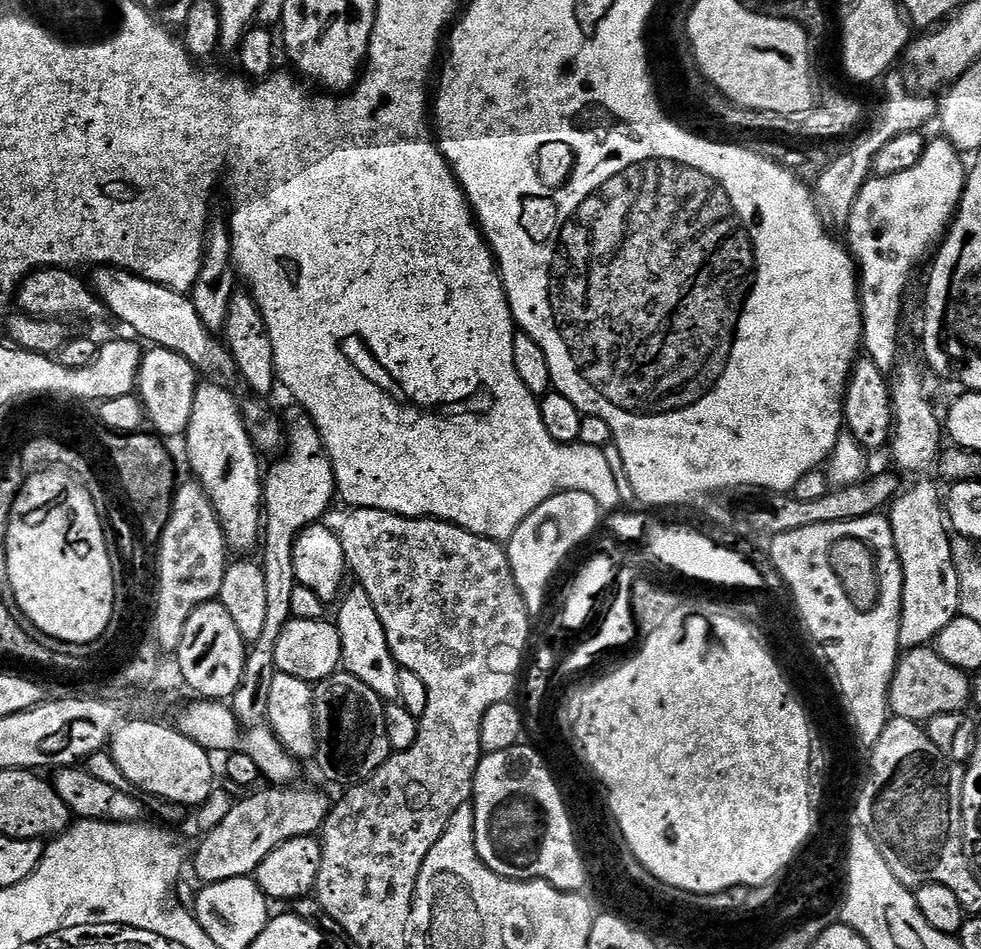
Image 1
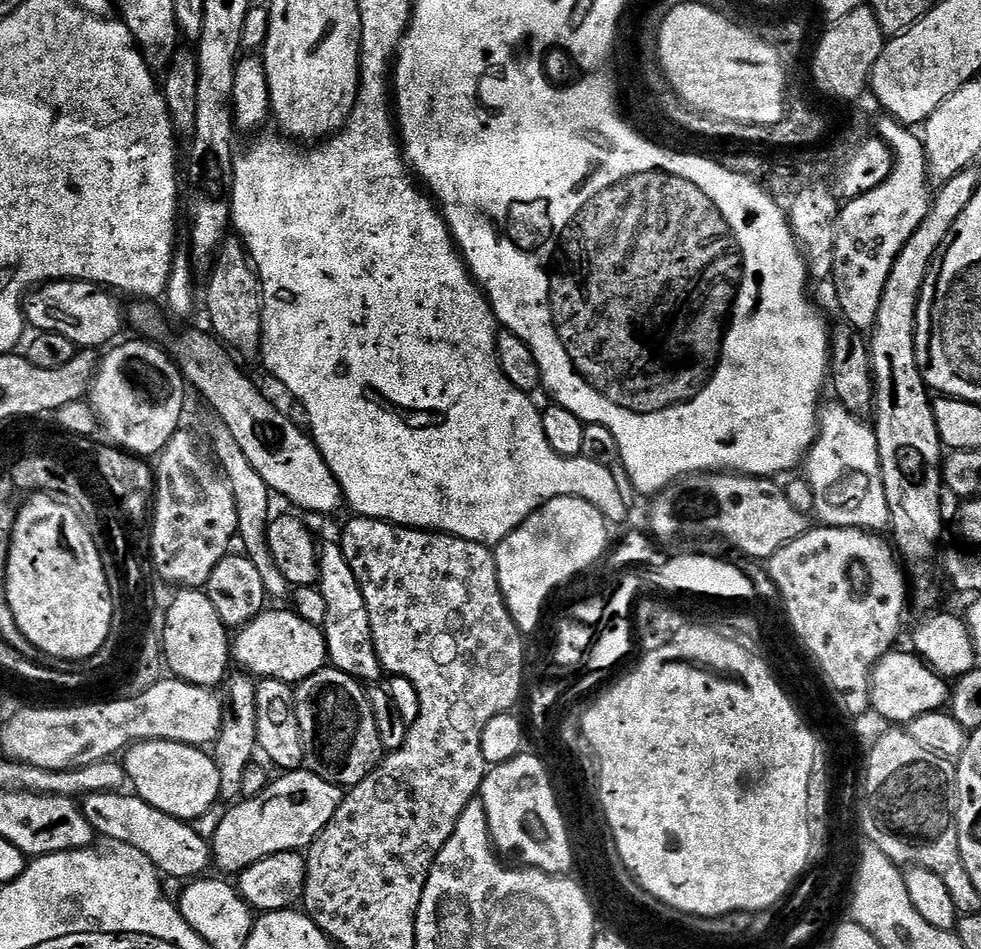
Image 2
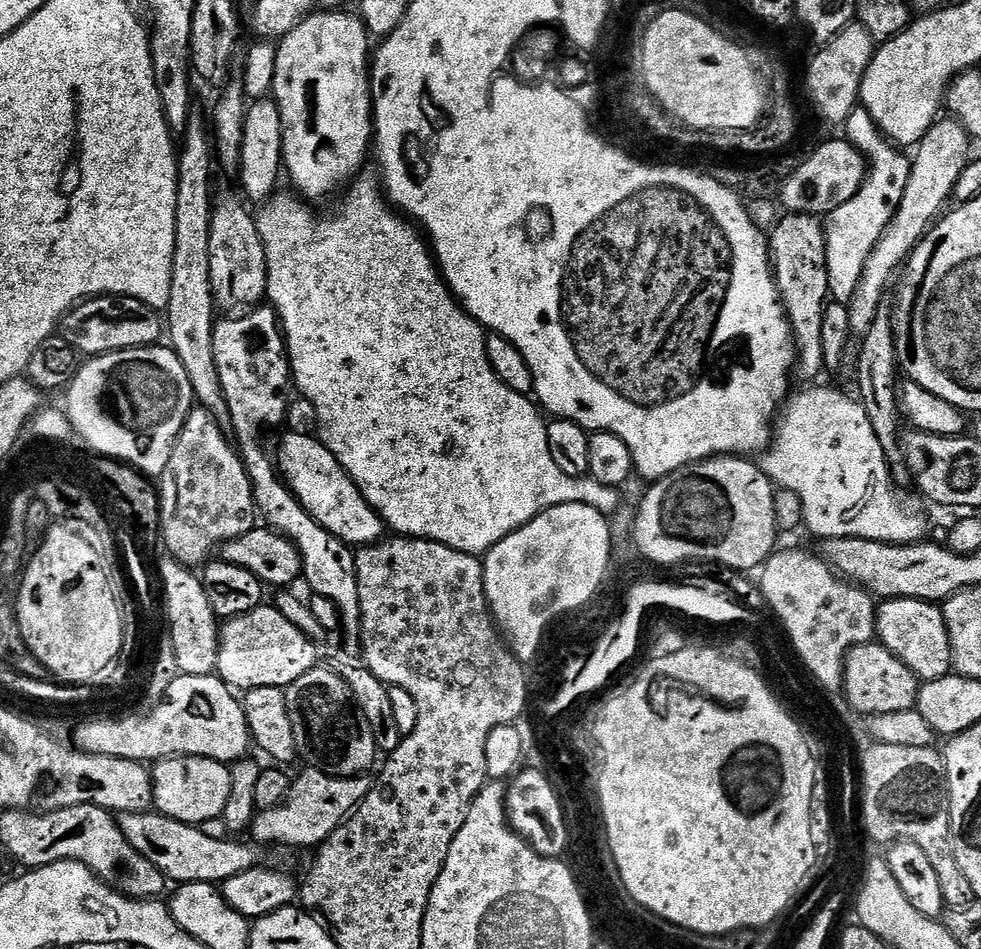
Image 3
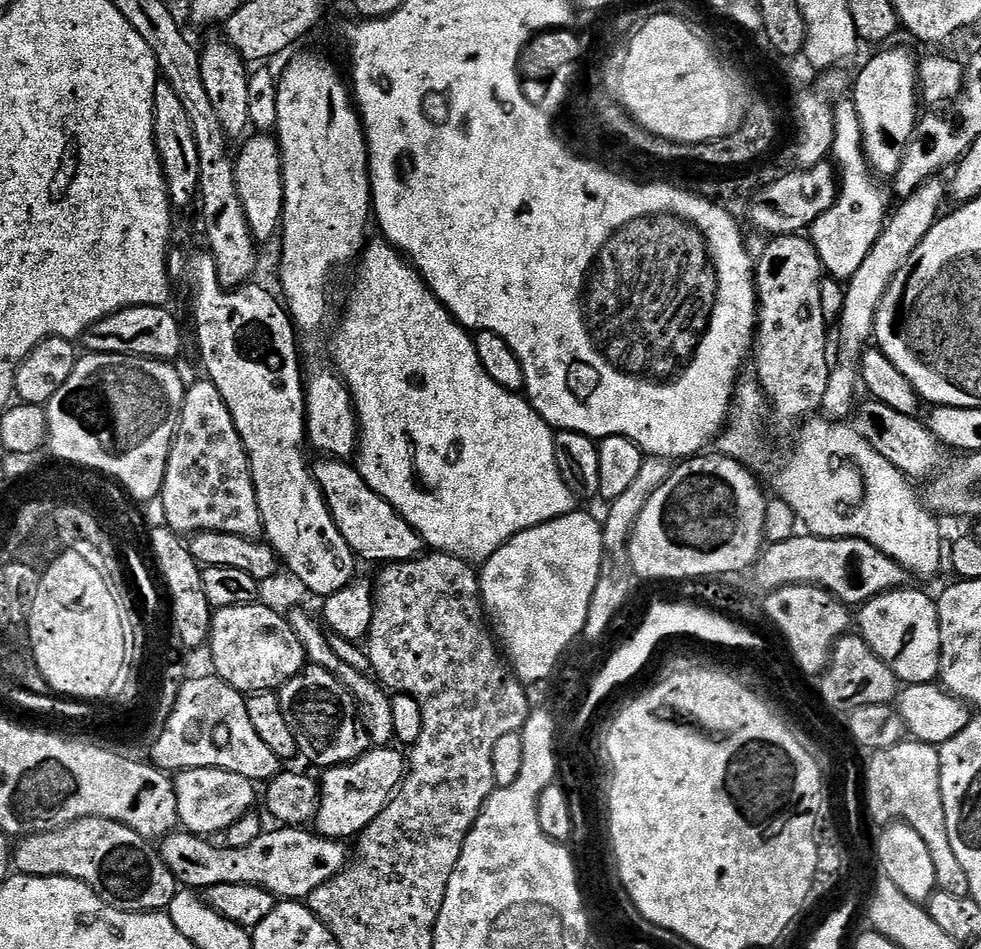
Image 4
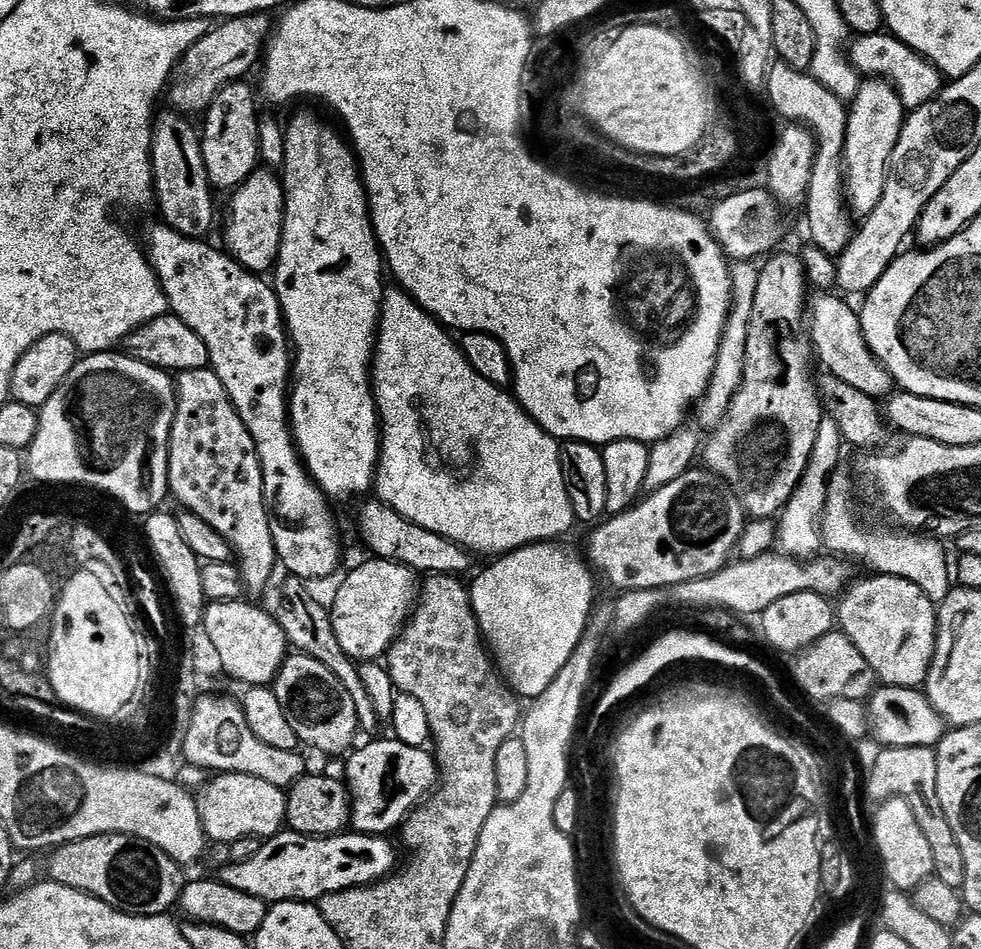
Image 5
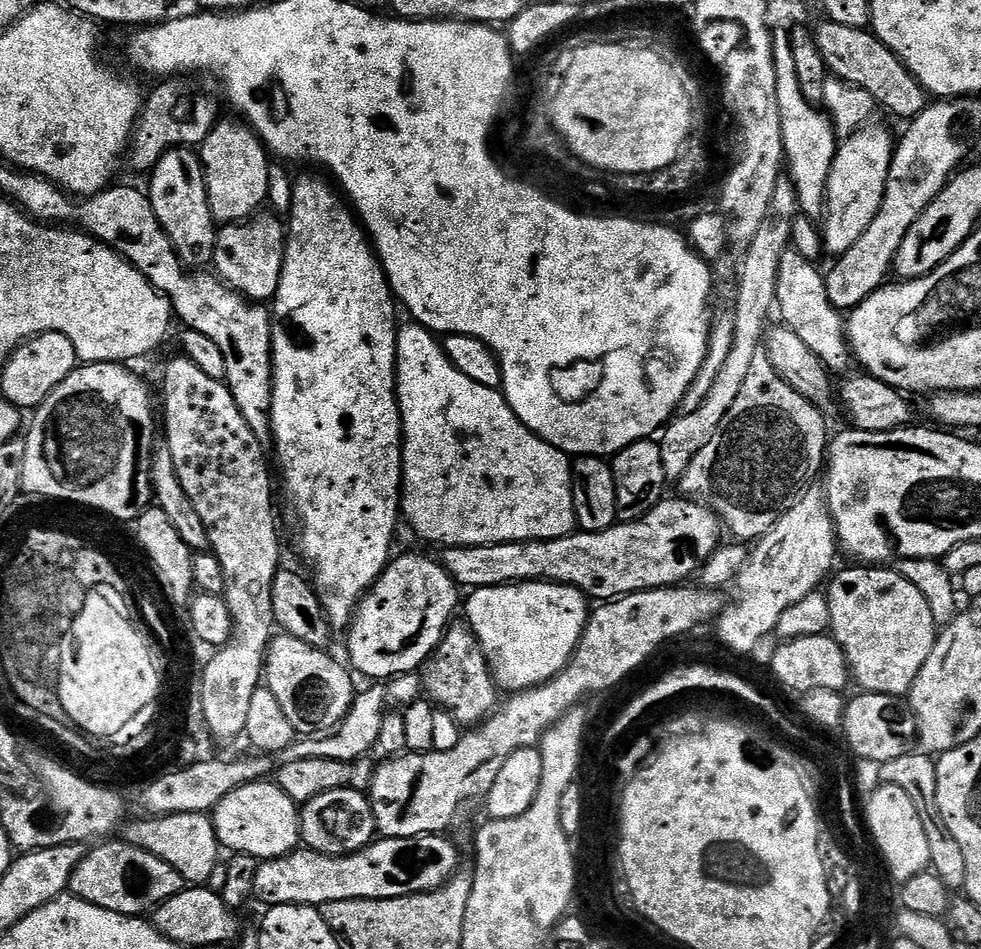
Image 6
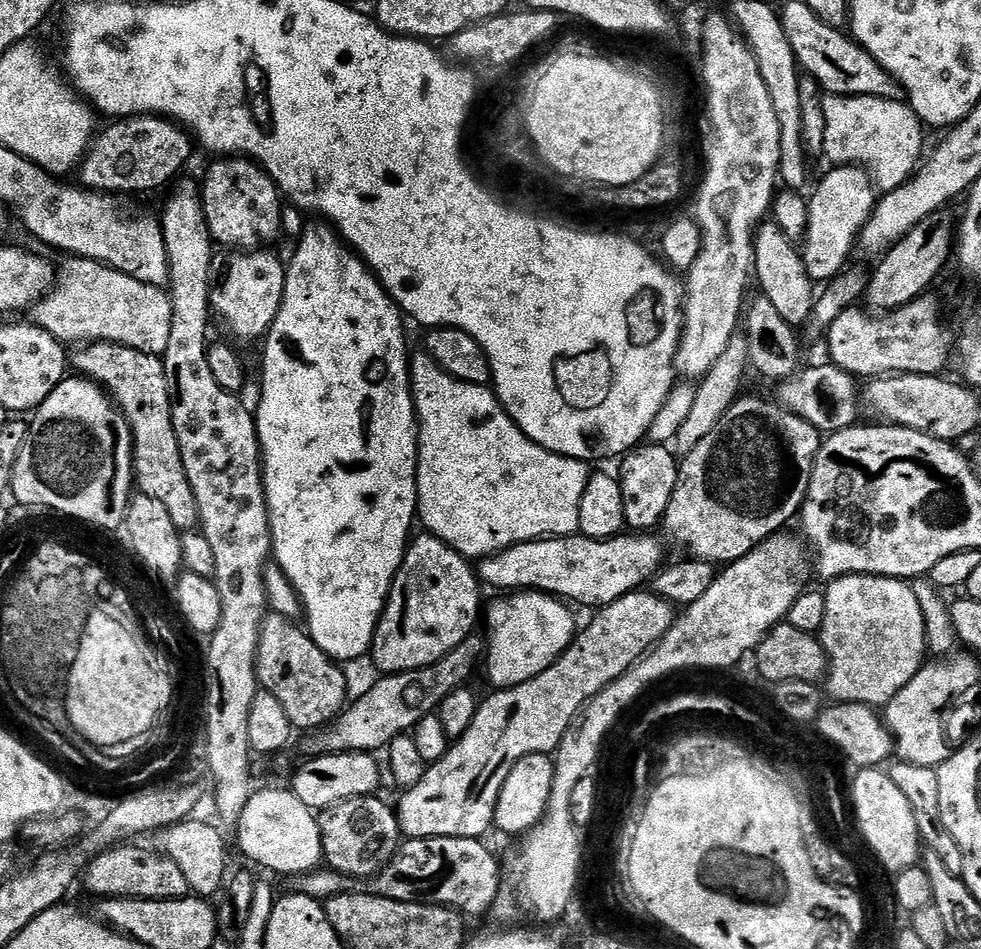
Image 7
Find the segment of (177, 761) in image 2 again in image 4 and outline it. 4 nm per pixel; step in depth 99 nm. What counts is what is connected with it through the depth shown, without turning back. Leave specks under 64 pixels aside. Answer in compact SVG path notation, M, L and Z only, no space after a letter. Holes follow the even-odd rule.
M185 768L183 772L177 772L174 776L174 783L176 785L176 797L178 798L178 814L180 815L180 824L183 831L190 832L194 836L202 836L205 838L215 837L215 832L218 834L224 834L232 823L238 822L248 812L253 811L254 803L258 800L258 792L256 796L257 785L253 781L242 778L242 774L234 774L233 772L227 772L226 770L218 770L217 768Z

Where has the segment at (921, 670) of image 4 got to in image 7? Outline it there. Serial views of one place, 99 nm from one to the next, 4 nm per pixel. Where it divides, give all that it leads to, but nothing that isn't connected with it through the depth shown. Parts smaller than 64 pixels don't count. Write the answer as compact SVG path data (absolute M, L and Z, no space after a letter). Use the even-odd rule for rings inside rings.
M840 576L831 581L824 592L826 618L822 622L818 639L828 656L826 685L833 701L841 704L888 704L918 674L926 660L926 626L922 606L907 580L895 580L889 576Z

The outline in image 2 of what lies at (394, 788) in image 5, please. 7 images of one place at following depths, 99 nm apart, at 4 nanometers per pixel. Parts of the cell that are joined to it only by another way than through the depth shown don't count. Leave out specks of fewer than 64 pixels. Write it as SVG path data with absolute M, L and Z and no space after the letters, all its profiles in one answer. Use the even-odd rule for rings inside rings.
M307 770L286 772L276 777L269 783L263 796L249 796L233 803L228 813L220 820L216 833L210 836L210 847L214 857L215 867L220 867L224 872L239 874L246 871L254 862L262 862L262 858L270 858L270 854L283 852L300 852L326 830L326 826L334 818L338 806L344 801L345 789L334 782L326 782L326 778L318 778L318 774Z

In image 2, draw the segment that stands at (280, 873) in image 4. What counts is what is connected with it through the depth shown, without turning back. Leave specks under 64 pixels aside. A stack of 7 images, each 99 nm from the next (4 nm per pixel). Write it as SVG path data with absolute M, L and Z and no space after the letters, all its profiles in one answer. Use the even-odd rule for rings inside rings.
M127 791L118 792L91 792L90 795L83 797L82 807L86 818L92 823L92 828L101 836L105 836L105 841L115 842L118 844L129 844L138 850L142 850L155 863L165 877L173 876L176 880L191 881L193 878L200 878L205 875L204 872L213 863L214 857L207 839L204 840L195 832L193 825L186 820L179 820L170 814L162 814L150 802L146 802L142 797L129 794Z

